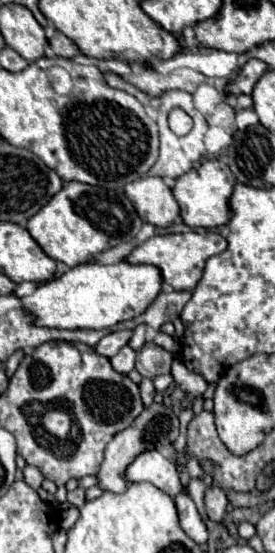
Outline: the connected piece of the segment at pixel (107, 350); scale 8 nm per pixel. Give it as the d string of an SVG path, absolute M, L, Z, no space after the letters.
M114 331L114 333L108 333L100 339L100 343L94 347L100 355L104 357L114 357L126 343L128 339L132 337L132 331Z

